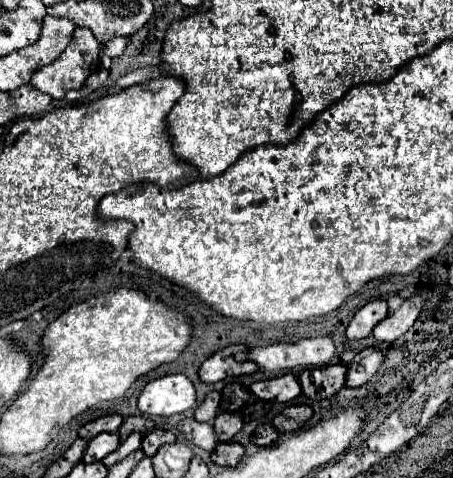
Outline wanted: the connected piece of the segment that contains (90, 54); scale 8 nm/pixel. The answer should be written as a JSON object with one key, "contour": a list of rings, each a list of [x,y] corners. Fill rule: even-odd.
{"contour":[[[76,28],[72,42],[68,44],[68,48],[52,62],[46,64],[44,68],[38,68],[30,80],[30,84],[34,88],[38,88],[40,92],[52,96],[52,98],[64,98],[64,94],[68,90],[76,90],[84,84],[84,80],[98,70],[98,58],[100,58],[100,42],[94,38],[94,34],[88,28]]]}

